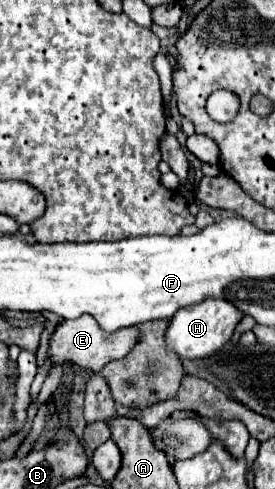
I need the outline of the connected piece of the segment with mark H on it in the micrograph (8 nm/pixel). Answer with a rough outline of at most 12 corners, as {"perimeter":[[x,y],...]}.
{"perimeter":[[225,300],[181,308],[165,348],[181,360],[211,358],[243,314]]}

